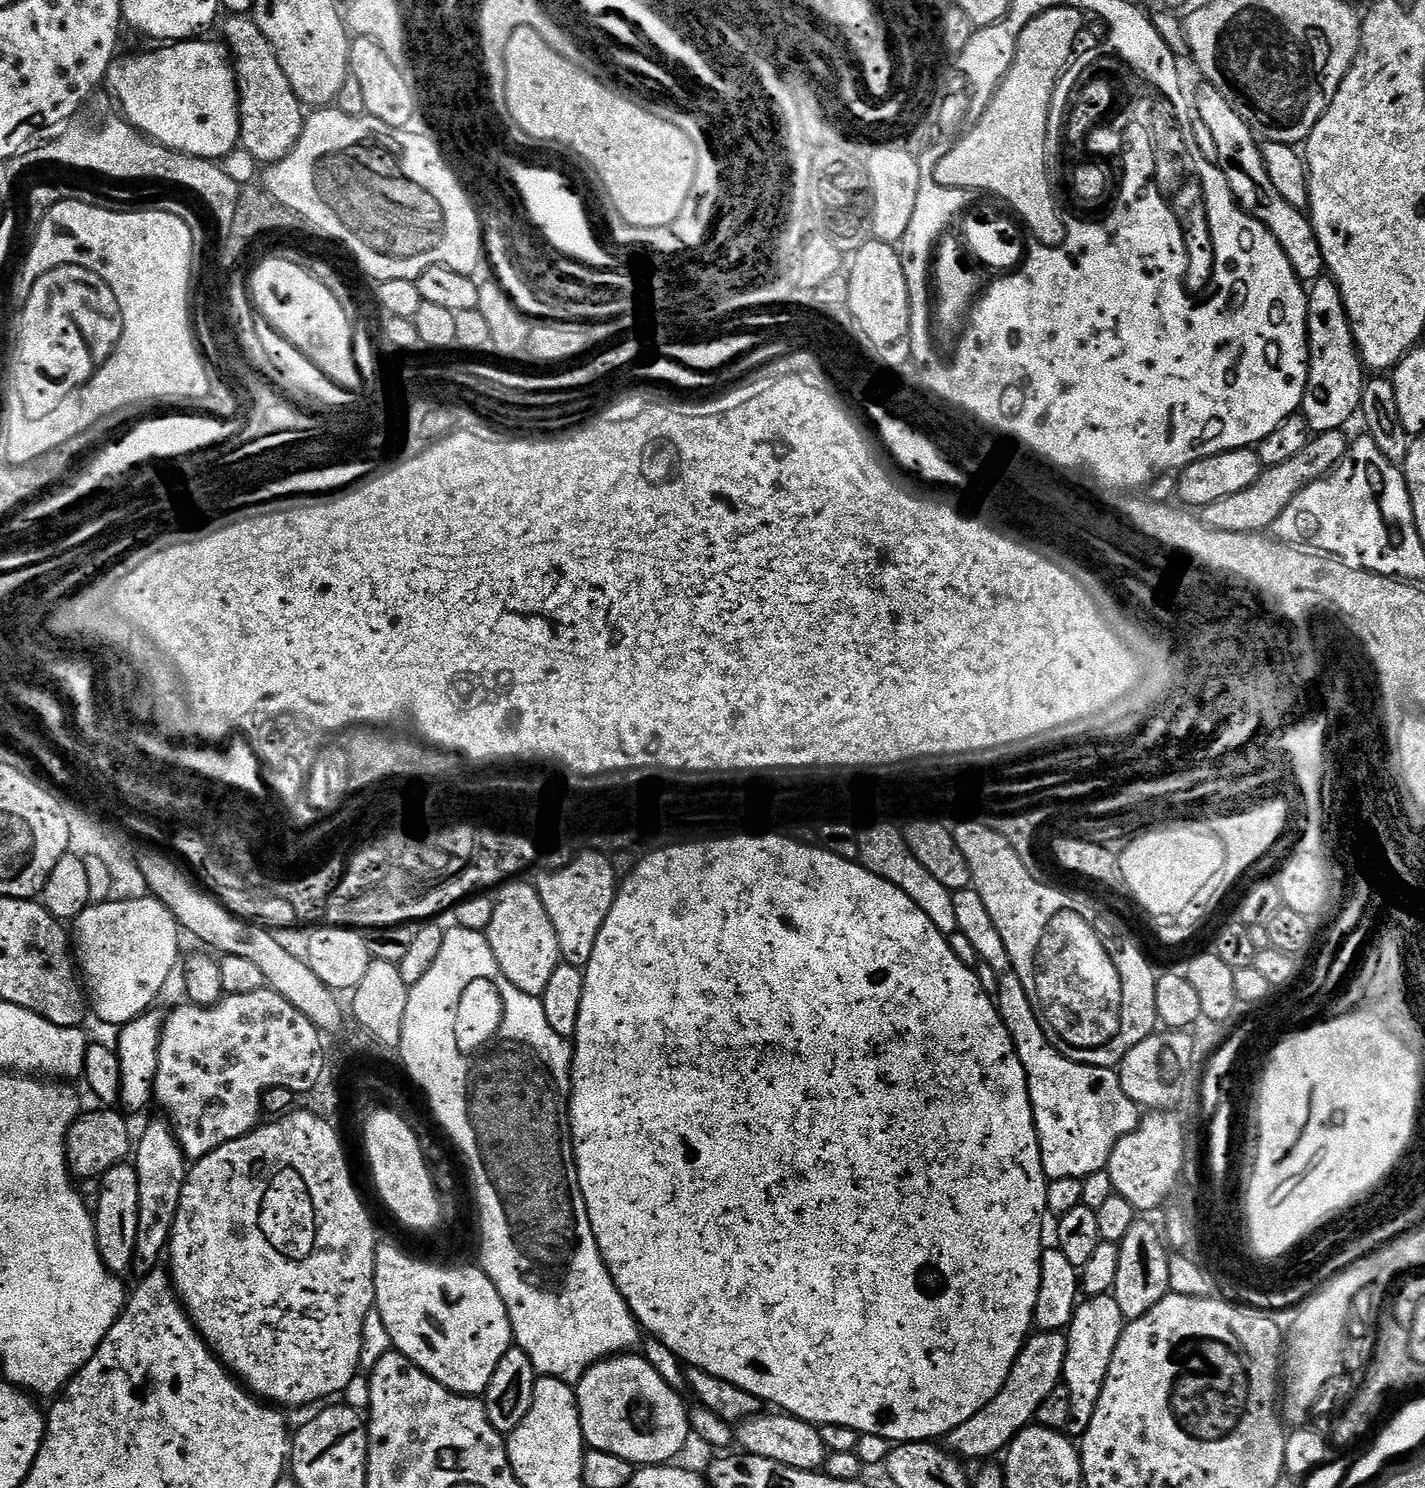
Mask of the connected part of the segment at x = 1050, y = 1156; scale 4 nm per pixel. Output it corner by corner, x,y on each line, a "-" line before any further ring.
963,888
957,892
953,892
954,898
954,914
958,918
959,935
970,938
970,943
977,951
979,959
985,964
988,963
988,968
992,972
996,972
996,992
994,988
994,999
996,1001
996,1009
1000,1012
1002,1022
1006,1026
1006,1030
1010,1034
1010,1038
1014,1042
1014,1050
1018,1054
1018,1058
1022,1062
1022,1070
1028,1079
1028,1097
1032,1103
1032,1117
1036,1123
1036,1133
1040,1139
1040,1153
1042,1154
1042,1170
1048,1176
1049,1180
1057,1180
1058,1178
1078,1178
1083,1180
1084,1177
1094,1174
1095,1172
1103,1172
1107,1169
1108,1159
1114,1150
1114,1146
1126,1134
1136,1131
1136,1127
1140,1124
1142,1109
1140,1105
1128,1097
1126,1090
1122,1090
1122,1082
1120,1074
1116,1068
1099,1068
1098,1066
1090,1066
1089,1064
1079,1064
1070,1058
1063,1056
1057,1048
1046,1038
1046,1034
1042,1034
1042,1026
1038,1026
1038,1018
1034,1014
1034,1006
1030,1002
1030,998
1026,994
1026,986
1022,986
1022,978
1018,978
1018,974
1014,970
1014,966
1010,962
1010,954
1006,954
1006,945
1002,942
1002,934
998,934
998,926
994,926
994,918
990,918
990,914
986,911
986,902
982,902
982,894
978,894
975,888

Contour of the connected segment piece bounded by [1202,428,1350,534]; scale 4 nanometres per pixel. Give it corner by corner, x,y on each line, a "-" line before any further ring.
1344,428
1317,432
1294,458
1282,462
1282,466
1270,466
1261,471
1257,480
1249,488
1238,494
1230,494
1230,498
1218,498
1218,502
1210,502
1202,509
1202,519
1206,526
1219,532
1263,533
1271,529
1272,523
1290,506
1290,502
1306,486
1321,480
1329,472
1333,472
1348,453
1350,436

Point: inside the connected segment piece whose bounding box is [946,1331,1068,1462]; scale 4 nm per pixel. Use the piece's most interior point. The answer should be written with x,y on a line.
1039,1369

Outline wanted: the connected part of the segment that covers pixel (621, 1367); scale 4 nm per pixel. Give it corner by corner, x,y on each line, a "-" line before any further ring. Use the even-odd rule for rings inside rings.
621,1354
591,1364
575,1385
575,1390
576,1408
580,1411
580,1425
588,1448
626,1458
633,1466
664,1466
675,1461
672,1459
688,1444
690,1412
687,1407
684,1409
681,1393
671,1388
643,1355

